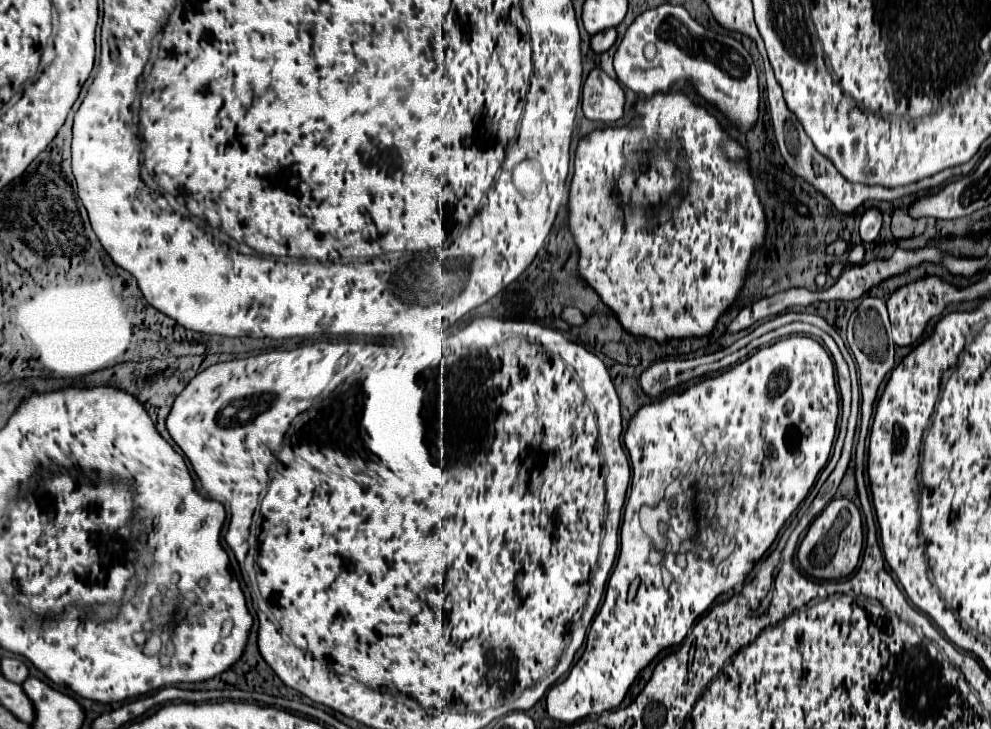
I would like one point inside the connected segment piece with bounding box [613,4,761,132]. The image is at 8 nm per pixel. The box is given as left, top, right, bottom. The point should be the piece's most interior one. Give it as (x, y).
(716, 66)

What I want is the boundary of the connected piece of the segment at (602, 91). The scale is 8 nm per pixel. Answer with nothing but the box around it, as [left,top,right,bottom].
[583,68,625,124]

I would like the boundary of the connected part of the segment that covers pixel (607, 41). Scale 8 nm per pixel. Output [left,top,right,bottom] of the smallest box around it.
[591,28,617,52]

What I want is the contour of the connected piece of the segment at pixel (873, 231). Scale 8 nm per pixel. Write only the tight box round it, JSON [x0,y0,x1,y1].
[859,208,883,242]

